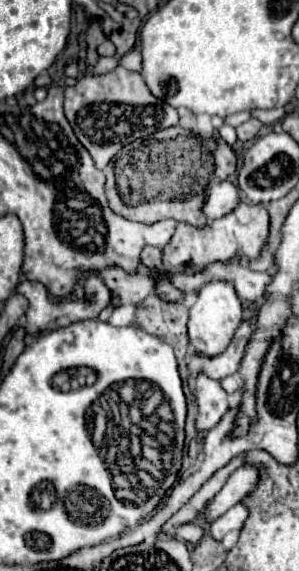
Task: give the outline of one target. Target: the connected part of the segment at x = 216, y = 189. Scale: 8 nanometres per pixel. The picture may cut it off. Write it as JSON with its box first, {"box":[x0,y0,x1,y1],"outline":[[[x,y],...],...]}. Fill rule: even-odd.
{"box":[203,180,239,220],"outline":[[[225,180],[209,186],[209,194],[203,206],[207,220],[215,220],[229,214],[237,206],[237,202],[239,202],[239,188],[233,182]]]}

